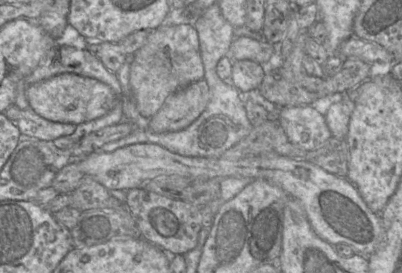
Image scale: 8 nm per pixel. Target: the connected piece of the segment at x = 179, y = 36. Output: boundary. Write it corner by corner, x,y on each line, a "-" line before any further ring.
192,25
163,26
150,31
146,43
130,60
130,86
138,112
151,118
165,100
180,89
204,79
199,37

